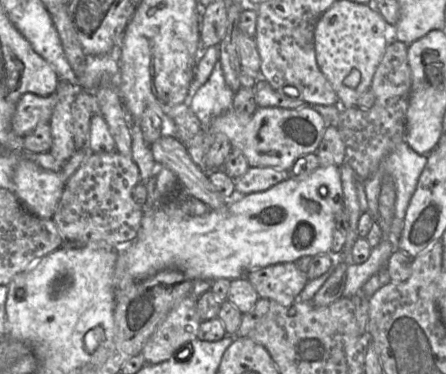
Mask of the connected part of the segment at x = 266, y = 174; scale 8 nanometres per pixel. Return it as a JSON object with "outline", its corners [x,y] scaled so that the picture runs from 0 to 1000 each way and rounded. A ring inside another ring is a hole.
{"outline":[[[561,447],[545,471],[525,479],[529,524],[594,511],[646,476],[646,455]]]}

